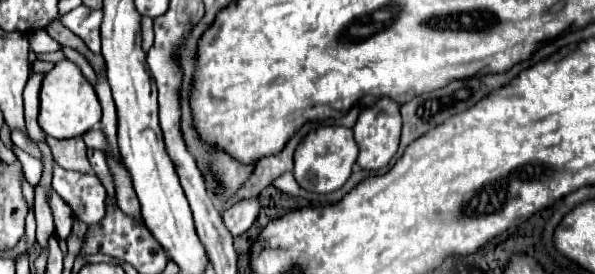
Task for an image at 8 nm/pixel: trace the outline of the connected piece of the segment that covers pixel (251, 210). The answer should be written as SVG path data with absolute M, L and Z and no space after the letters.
M254 197L254 199L244 199L244 201L234 203L228 211L222 213L222 219L232 235L242 235L244 231L252 227L258 215L260 215L260 203Z

